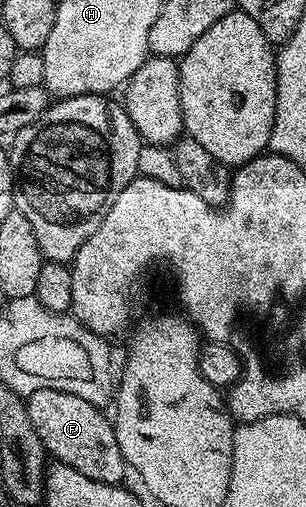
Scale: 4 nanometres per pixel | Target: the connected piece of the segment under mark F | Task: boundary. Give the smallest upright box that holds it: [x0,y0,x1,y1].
[26,388,129,483]

